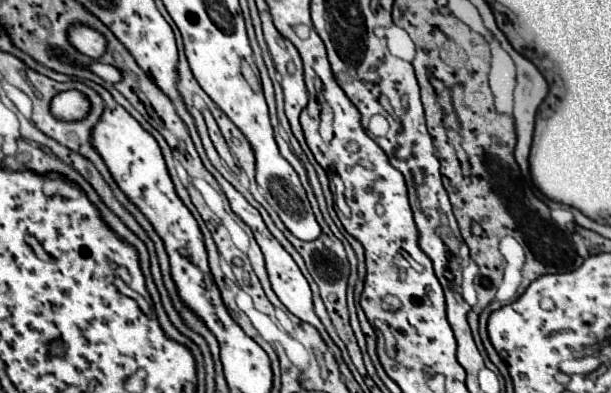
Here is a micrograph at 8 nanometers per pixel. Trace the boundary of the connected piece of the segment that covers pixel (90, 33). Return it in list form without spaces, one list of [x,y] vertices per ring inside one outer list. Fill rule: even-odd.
[[[73,28],[73,32],[69,32],[69,40],[73,40],[73,46],[81,54],[93,60],[97,60],[101,52],[105,52],[105,38],[93,28]]]

